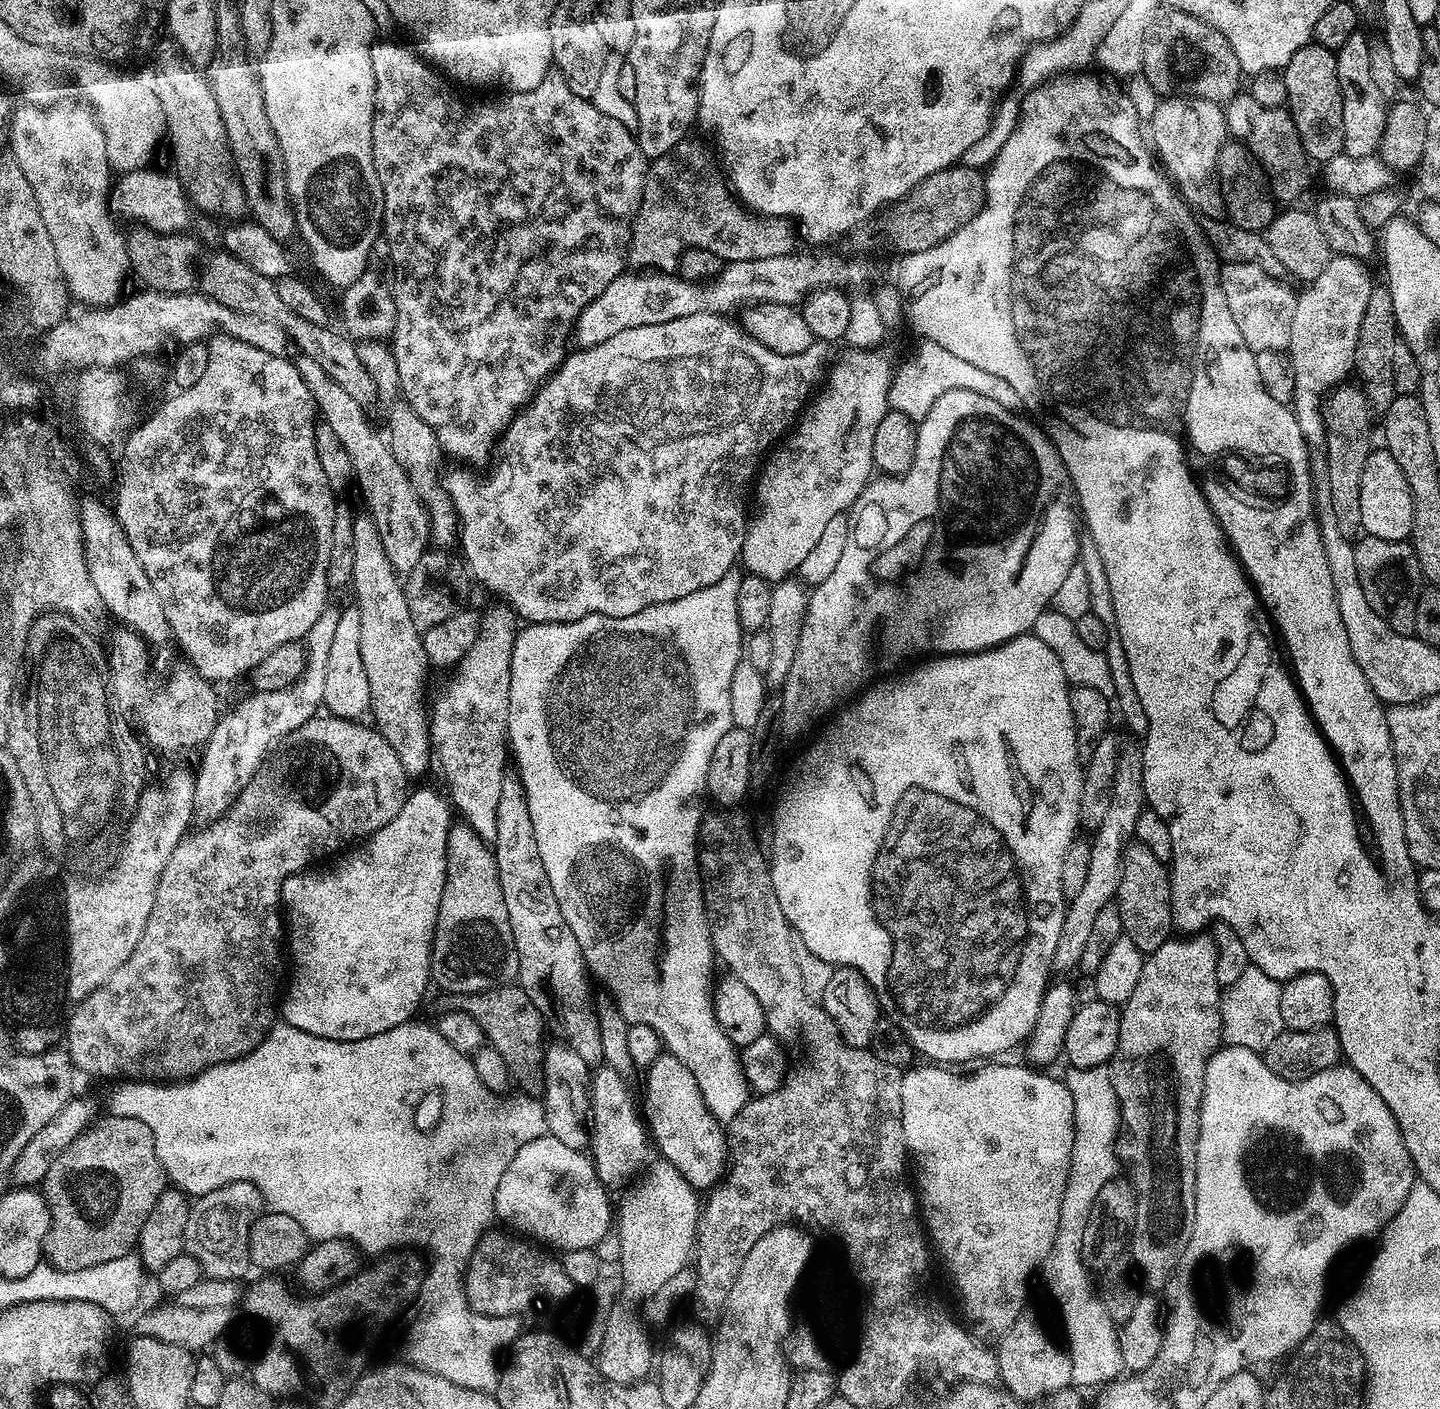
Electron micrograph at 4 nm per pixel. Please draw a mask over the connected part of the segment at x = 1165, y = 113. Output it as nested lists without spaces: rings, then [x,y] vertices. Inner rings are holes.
[[[1164,98],[1157,103],[1156,113],[1150,121],[1150,127],[1152,127],[1150,144],[1162,165],[1163,171],[1170,177],[1181,197],[1201,217],[1209,216],[1215,220],[1225,219],[1226,216],[1225,191],[1221,187],[1219,176],[1219,152],[1230,136],[1228,134],[1228,120],[1224,117],[1224,111],[1225,109],[1221,105],[1209,100]]]

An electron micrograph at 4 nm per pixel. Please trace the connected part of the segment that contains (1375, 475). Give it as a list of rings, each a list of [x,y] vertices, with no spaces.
[[[1383,446],[1369,451],[1366,466],[1362,466],[1360,509],[1362,518],[1358,524],[1364,527],[1363,531],[1367,535],[1383,540],[1408,540],[1411,537],[1414,502],[1410,482],[1406,482],[1406,474],[1402,474],[1402,466],[1398,466],[1394,454],[1390,454]]]

